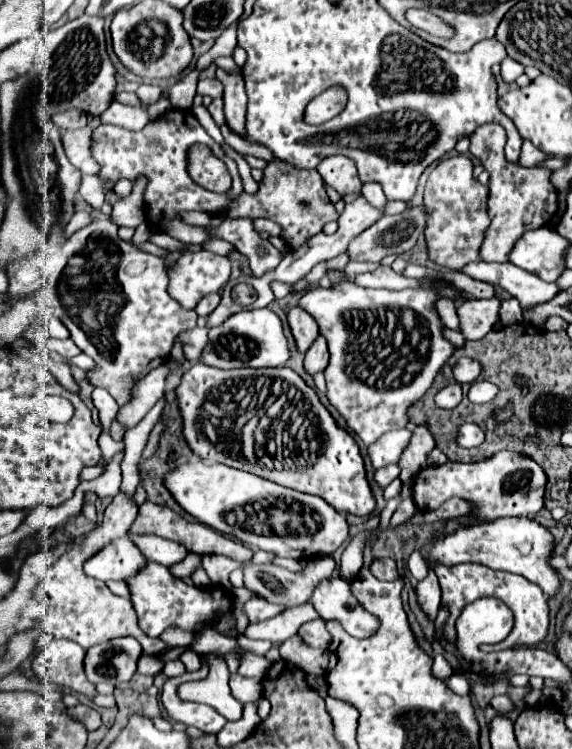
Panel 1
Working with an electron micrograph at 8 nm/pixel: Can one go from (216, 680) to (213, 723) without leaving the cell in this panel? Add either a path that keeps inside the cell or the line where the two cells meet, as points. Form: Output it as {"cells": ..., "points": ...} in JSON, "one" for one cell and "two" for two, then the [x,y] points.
{"cells":"two","points":[[202,660],[206,660],[208,667],[207,678],[200,681],[183,683],[178,688],[179,697],[182,700],[213,706],[228,721]]}

